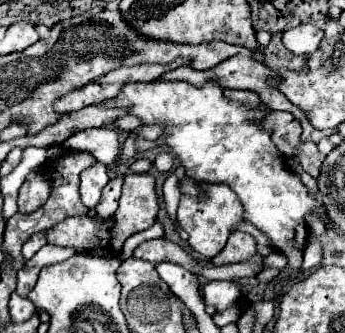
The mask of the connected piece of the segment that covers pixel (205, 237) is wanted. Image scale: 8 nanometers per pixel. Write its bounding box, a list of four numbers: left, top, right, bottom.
[176,183,242,259]

